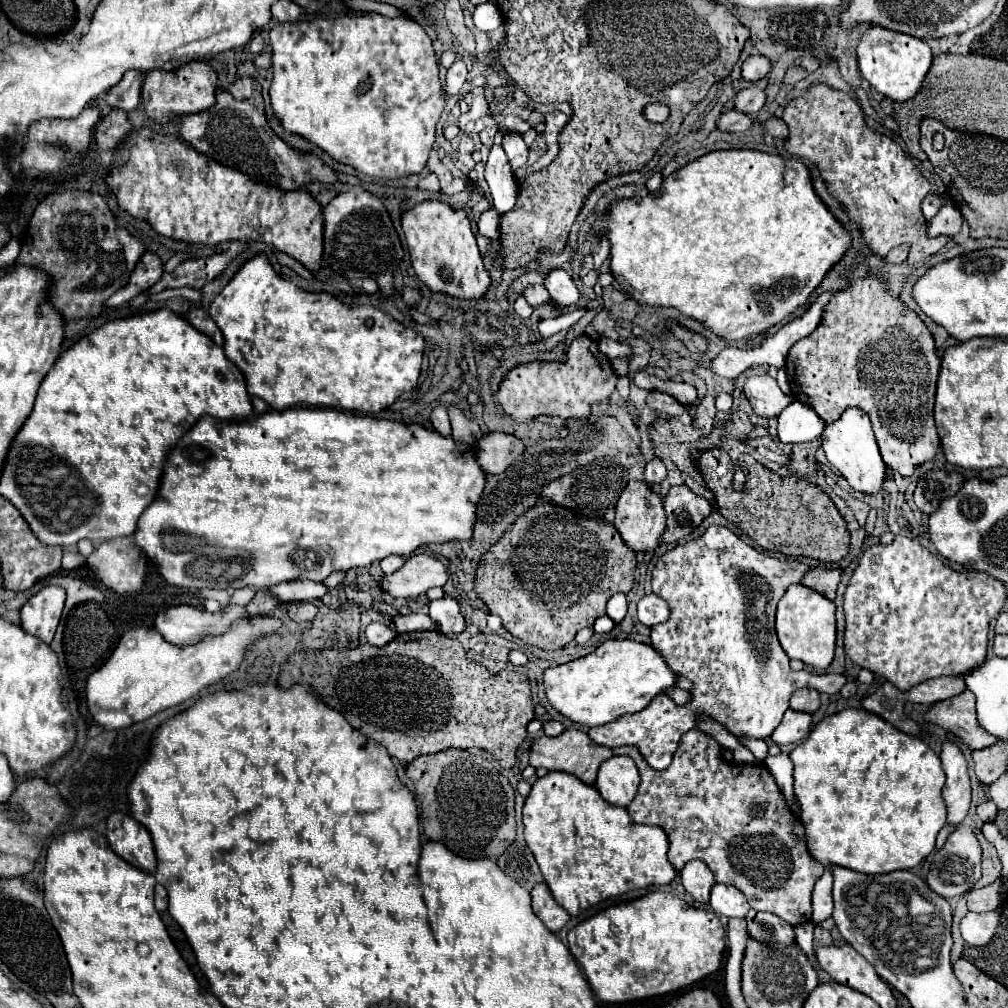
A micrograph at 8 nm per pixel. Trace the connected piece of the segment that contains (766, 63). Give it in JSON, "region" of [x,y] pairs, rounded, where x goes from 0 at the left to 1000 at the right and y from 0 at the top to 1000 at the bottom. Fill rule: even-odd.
{"region":[[[745,55],[737,63],[737,76],[741,80],[749,82],[749,80],[757,78],[763,72],[763,68],[765,68],[765,61],[761,57],[757,57],[757,55]]]}

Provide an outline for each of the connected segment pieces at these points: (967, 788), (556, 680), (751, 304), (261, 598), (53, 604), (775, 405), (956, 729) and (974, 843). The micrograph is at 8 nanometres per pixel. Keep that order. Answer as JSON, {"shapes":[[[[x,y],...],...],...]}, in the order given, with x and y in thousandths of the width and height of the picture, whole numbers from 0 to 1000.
{"shapes":[[[[938,737],[934,745],[934,757],[939,769],[939,775],[934,787],[939,799],[939,816],[951,818],[957,813],[963,797],[963,777],[959,769],[959,755],[947,737]]],[[[604,634],[580,652],[543,664],[539,668],[539,682],[551,705],[570,717],[592,721],[640,703],[660,682],[670,680],[670,672],[646,640],[624,634]]],[[[727,148],[727,150],[707,150],[691,160],[676,166],[674,170],[666,172],[660,182],[657,183],[652,193],[642,193],[634,201],[628,197],[610,199],[604,207],[602,215],[594,219],[598,223],[598,231],[606,239],[606,271],[614,281],[618,281],[622,287],[628,287],[632,291],[632,297],[636,303],[644,305],[670,305],[680,314],[688,314],[691,318],[701,320],[701,324],[717,334],[719,338],[733,338],[737,334],[743,334],[747,330],[757,330],[763,324],[777,318],[781,313],[785,313],[791,305],[795,305],[801,295],[807,291],[807,287],[818,277],[820,269],[832,261],[840,247],[844,245],[844,233],[842,229],[828,217],[828,213],[820,207],[820,203],[814,199],[814,195],[807,188],[807,178],[803,172],[803,166],[791,158],[791,156],[773,156],[757,150],[745,150],[745,148]]],[[[255,586],[253,594],[245,600],[245,606],[249,606],[249,610],[263,610],[263,608],[271,608],[271,604],[275,604],[275,602],[277,602],[277,598],[273,598],[261,586]]],[[[43,582],[21,602],[21,622],[41,636],[51,638],[63,606],[63,598],[64,586],[61,582]]],[[[763,372],[739,376],[737,390],[743,396],[745,404],[749,406],[749,410],[759,414],[759,416],[771,414],[783,400],[787,400],[787,394],[779,392],[773,386],[771,378]]],[[[955,686],[947,691],[930,695],[920,707],[918,713],[939,723],[949,733],[953,733],[963,745],[985,739],[989,733],[975,725],[975,721],[967,713],[967,689],[963,686]]],[[[951,818],[939,832],[939,836],[936,838],[936,842],[932,842],[926,848],[922,866],[920,866],[920,878],[934,890],[943,892],[943,890],[951,890],[955,886],[959,886],[969,872],[973,870],[973,838],[965,826],[965,820],[961,818]]]]}

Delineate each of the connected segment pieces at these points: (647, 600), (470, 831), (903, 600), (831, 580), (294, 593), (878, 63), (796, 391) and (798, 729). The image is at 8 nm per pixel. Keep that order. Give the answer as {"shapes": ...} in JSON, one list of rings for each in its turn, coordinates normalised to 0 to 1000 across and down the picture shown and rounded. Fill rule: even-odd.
{"shapes":[[[[642,590],[634,596],[634,616],[642,622],[654,620],[664,612],[664,598],[660,598],[654,590]]],[[[443,743],[408,755],[404,771],[412,777],[412,787],[418,795],[420,824],[426,834],[438,834],[445,844],[461,852],[493,852],[509,836],[509,781],[485,753],[457,743]]],[[[890,531],[884,541],[864,541],[852,555],[836,592],[838,646],[846,658],[878,672],[894,686],[926,672],[957,670],[977,656],[981,616],[993,608],[997,592],[993,576],[963,564],[947,566],[910,537]]],[[[809,563],[807,566],[803,566],[799,572],[797,572],[797,580],[813,586],[814,590],[818,590],[820,594],[828,594],[828,588],[830,588],[830,580],[834,576],[834,570],[836,566],[834,564],[816,564],[816,563]]],[[[295,574],[295,576],[285,576],[285,578],[275,578],[273,582],[265,582],[265,588],[279,600],[285,598],[301,598],[301,596],[314,596],[324,588],[320,578],[305,576],[305,574]]],[[[866,25],[856,35],[850,47],[850,57],[852,57],[852,70],[856,78],[860,78],[872,92],[876,92],[886,100],[906,98],[912,86],[916,84],[920,68],[924,68],[924,61],[926,61],[924,47],[918,41],[876,29],[872,25]]],[[[860,275],[856,279],[842,279],[842,283],[818,303],[816,318],[807,332],[801,332],[785,344],[781,352],[781,374],[787,394],[809,406],[818,420],[830,418],[842,404],[856,406],[864,416],[878,461],[894,471],[906,471],[912,461],[930,451],[934,441],[926,418],[932,362],[934,358],[930,354],[928,338],[918,320],[890,295],[884,295],[876,279]]],[[[781,703],[775,719],[767,725],[765,733],[771,739],[785,739],[785,737],[795,737],[801,733],[805,725],[805,709]]]]}

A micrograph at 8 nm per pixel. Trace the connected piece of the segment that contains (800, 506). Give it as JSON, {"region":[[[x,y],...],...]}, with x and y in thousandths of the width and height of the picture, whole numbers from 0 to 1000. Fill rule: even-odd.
{"region":[[[705,445],[699,449],[689,449],[688,453],[693,459],[701,483],[711,495],[711,505],[715,507],[715,511],[723,519],[731,521],[737,529],[741,529],[759,547],[814,557],[832,557],[840,551],[842,527],[838,523],[838,517],[822,491],[805,477],[775,473],[747,457],[745,461],[737,461],[741,479],[735,487],[729,487],[725,481],[729,463],[721,447]]]}

